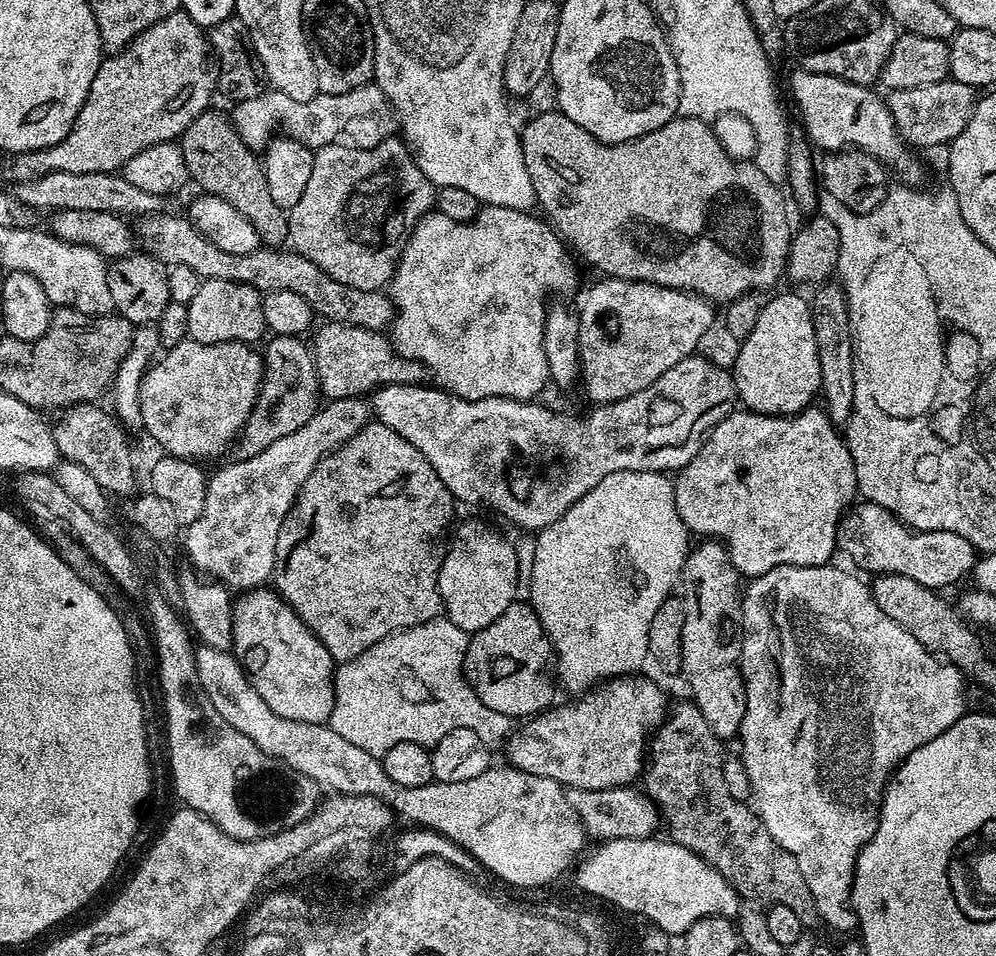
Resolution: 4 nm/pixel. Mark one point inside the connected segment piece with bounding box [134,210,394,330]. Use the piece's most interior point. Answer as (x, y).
(170, 239)

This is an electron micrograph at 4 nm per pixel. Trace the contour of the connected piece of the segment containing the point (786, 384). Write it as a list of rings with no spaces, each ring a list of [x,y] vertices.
[[[784,292],[773,300],[763,301],[758,322],[745,340],[739,341],[736,365],[731,365],[732,380],[736,384],[739,403],[747,411],[763,416],[794,416],[804,411],[817,399],[820,391],[820,367],[818,366],[818,346],[814,342],[814,322],[812,306],[796,292]]]

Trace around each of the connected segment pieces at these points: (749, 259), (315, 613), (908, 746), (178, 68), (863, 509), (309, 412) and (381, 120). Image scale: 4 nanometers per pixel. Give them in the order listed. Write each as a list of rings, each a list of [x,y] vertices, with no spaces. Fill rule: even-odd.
[[[551,111],[538,113],[520,132],[520,145],[526,170],[530,170],[530,182],[534,182],[539,207],[541,209],[544,207],[548,211],[547,219],[553,229],[571,247],[573,244],[594,267],[601,268],[604,271],[601,273],[605,277],[613,280],[640,280],[642,283],[676,288],[678,291],[695,293],[709,302],[717,302],[716,300],[727,302],[745,294],[760,294],[763,293],[763,288],[772,288],[780,279],[785,279],[788,251],[794,233],[793,226],[788,225],[788,208],[784,205],[785,193],[777,184],[770,182],[770,178],[766,178],[762,170],[758,170],[755,162],[748,161],[747,164],[744,160],[731,160],[709,121],[700,120],[697,116],[677,114],[658,130],[639,136],[637,140],[625,144],[602,144],[586,130],[582,130],[578,122],[570,122],[570,118],[566,118],[563,112]]]
[[[369,422],[364,428],[358,430],[347,444],[334,449],[327,456],[322,457],[318,466],[306,478],[300,488],[296,501],[282,522],[282,530],[278,530],[278,546],[276,547],[276,567],[274,569],[275,591],[291,606],[302,618],[302,622],[320,639],[322,646],[326,646],[333,661],[343,662],[361,656],[370,646],[382,642],[382,638],[392,636],[396,632],[403,632],[406,628],[413,628],[425,624],[428,620],[435,620],[441,615],[442,603],[439,594],[439,570],[443,564],[445,552],[450,543],[450,529],[452,522],[452,504],[454,498],[450,490],[438,478],[434,466],[426,462],[426,458],[402,434],[390,430],[379,422]]]
[[[828,564],[795,568],[794,566],[778,566],[761,576],[753,576],[747,581],[740,601],[740,623],[742,625],[742,650],[740,651],[740,673],[744,675],[746,690],[746,714],[742,718],[742,726],[738,733],[740,740],[739,759],[746,766],[746,774],[752,783],[752,796],[755,811],[760,821],[770,830],[774,842],[782,846],[798,862],[798,870],[802,870],[802,878],[806,878],[806,886],[810,886],[810,894],[814,898],[814,906],[818,910],[821,921],[829,924],[836,932],[848,932],[857,927],[856,912],[852,908],[852,879],[856,869],[856,859],[861,850],[874,838],[874,830],[878,830],[880,821],[880,803],[884,800],[884,790],[892,778],[892,773],[900,767],[900,763],[918,746],[926,746],[938,734],[950,730],[954,722],[966,715],[965,689],[966,676],[955,664],[945,662],[937,653],[929,652],[894,618],[882,614],[882,606],[874,602],[872,589],[863,584],[856,576],[843,572],[840,568],[832,568]]]
[[[178,11],[170,14],[166,18],[162,18],[162,22],[154,22],[154,26],[150,26],[142,34],[135,36],[133,40],[119,54],[109,55],[107,58],[101,59],[98,66],[98,74],[94,74],[94,82],[90,82],[90,90],[86,94],[86,102],[82,106],[82,110],[78,110],[78,118],[74,118],[74,126],[70,130],[70,134],[66,134],[66,138],[62,138],[62,142],[58,142],[49,148],[43,148],[37,152],[17,152],[11,157],[12,160],[8,164],[9,181],[17,180],[35,180],[51,172],[69,172],[70,174],[86,174],[87,172],[110,172],[119,173],[136,154],[154,143],[166,143],[175,141],[186,130],[186,126],[190,126],[190,122],[194,122],[194,118],[198,118],[198,114],[209,111],[212,95],[217,95],[216,77],[218,75],[218,65],[216,57],[212,55],[212,46],[208,43],[205,29],[200,28],[191,20],[185,12]]]
[[[856,502],[845,512],[840,519],[836,531],[836,542],[841,553],[845,552],[860,568],[865,568],[871,574],[902,574],[906,578],[914,578],[922,586],[933,590],[945,590],[951,584],[956,584],[960,579],[967,577],[976,566],[978,550],[962,534],[950,534],[950,530],[930,530],[917,532],[907,524],[896,519],[892,513],[887,512],[882,506],[867,502]]]
[[[272,336],[269,341],[268,349],[262,352],[264,380],[260,383],[260,393],[248,421],[230,449],[232,460],[262,454],[262,450],[278,438],[294,434],[318,409],[316,396],[321,395],[320,380],[316,376],[316,360],[309,345],[304,345],[305,341],[295,336]]]
[[[375,82],[337,96],[321,94],[310,98],[310,102],[294,102],[294,98],[286,98],[286,94],[266,90],[258,98],[239,101],[233,108],[236,109],[230,112],[230,119],[236,133],[253,150],[263,149],[281,130],[313,150],[335,144],[341,138],[353,148],[373,148],[389,139],[394,132],[392,104]]]

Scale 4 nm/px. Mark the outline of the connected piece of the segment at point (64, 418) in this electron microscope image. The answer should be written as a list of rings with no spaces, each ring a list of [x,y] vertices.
[[[89,402],[86,404],[75,404],[72,408],[66,408],[63,409],[59,413],[60,421],[57,422],[57,424],[53,423],[51,425],[52,430],[52,437],[54,438],[54,442],[56,443],[56,448],[58,451],[60,451],[61,457],[65,461],[68,461],[70,463],[77,463],[78,466],[84,467],[86,470],[90,472],[91,477],[95,479],[96,482],[98,482],[99,486],[101,486],[102,489],[108,494],[114,494],[114,492],[117,492],[118,495],[124,496],[127,494],[127,492],[135,493],[137,491],[136,488],[136,468],[134,465],[132,465],[132,448],[130,445],[128,445],[128,437],[129,433],[125,431],[125,429],[122,427],[120,421],[116,418],[115,415],[109,409],[107,408],[108,412],[104,408],[99,408],[101,405],[96,402]]]

